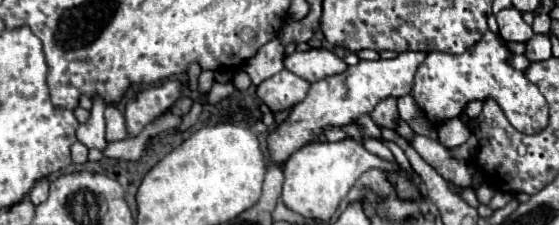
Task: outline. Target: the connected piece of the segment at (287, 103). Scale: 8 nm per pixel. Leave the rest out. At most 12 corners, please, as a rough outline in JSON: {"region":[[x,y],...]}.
{"region":[[282,70],[258,86],[272,112],[302,102],[308,80]]}

